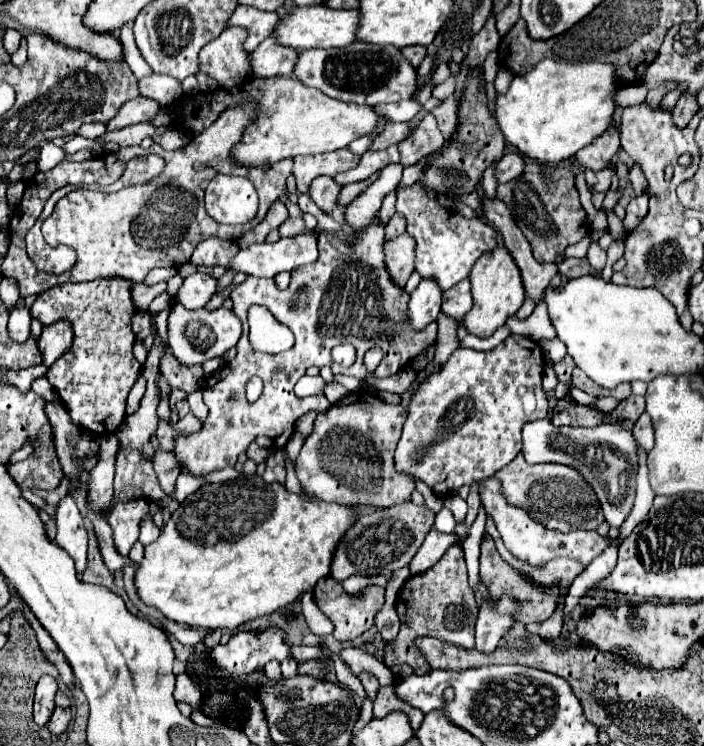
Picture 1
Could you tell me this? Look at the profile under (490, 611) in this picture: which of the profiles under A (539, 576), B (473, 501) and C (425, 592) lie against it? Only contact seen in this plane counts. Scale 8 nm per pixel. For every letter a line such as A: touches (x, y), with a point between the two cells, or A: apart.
A: apart
B: apart
C: touches (474, 628)

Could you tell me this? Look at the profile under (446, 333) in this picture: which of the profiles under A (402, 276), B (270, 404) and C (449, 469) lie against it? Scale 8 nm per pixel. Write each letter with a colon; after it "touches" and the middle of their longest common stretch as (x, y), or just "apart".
A: apart
B: touches (436, 332)
C: touches (448, 357)

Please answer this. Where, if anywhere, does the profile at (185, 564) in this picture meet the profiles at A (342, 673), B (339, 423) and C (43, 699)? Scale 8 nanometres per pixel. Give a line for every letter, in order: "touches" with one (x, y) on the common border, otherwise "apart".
A: apart
B: touches (333, 502)
C: apart

